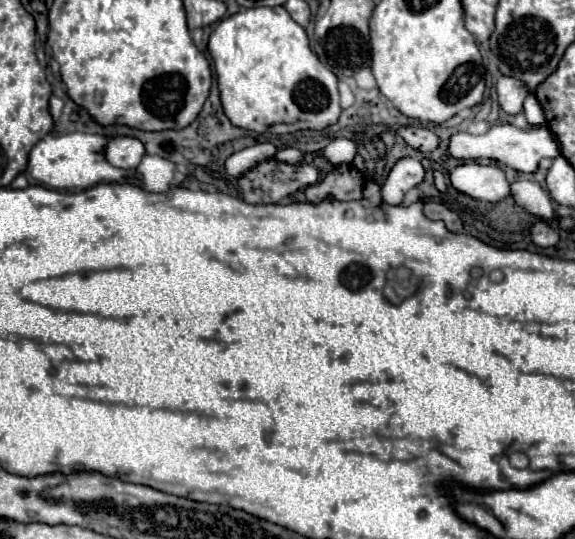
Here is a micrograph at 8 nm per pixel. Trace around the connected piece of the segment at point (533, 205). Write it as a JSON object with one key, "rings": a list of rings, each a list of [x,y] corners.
{"rings":[[[524,179],[514,181],[510,185],[510,193],[512,193],[512,199],[516,201],[516,205],[520,205],[530,215],[536,215],[544,221],[554,219],[554,207],[552,207],[548,193],[534,181],[524,181]]]}

